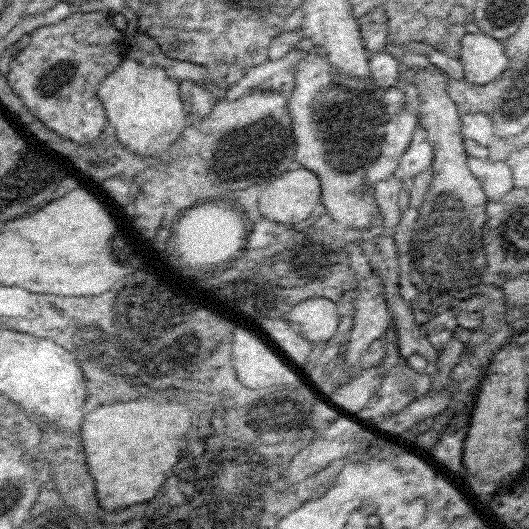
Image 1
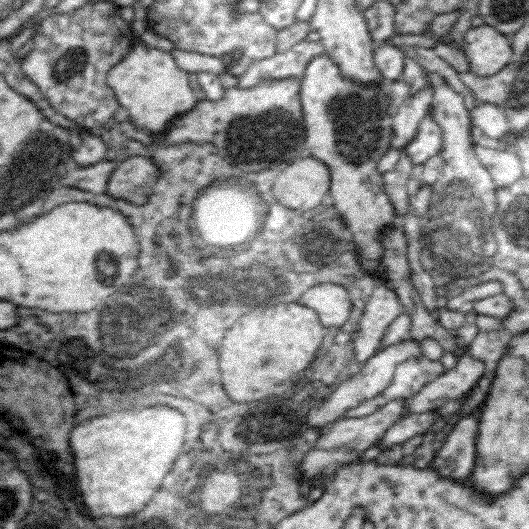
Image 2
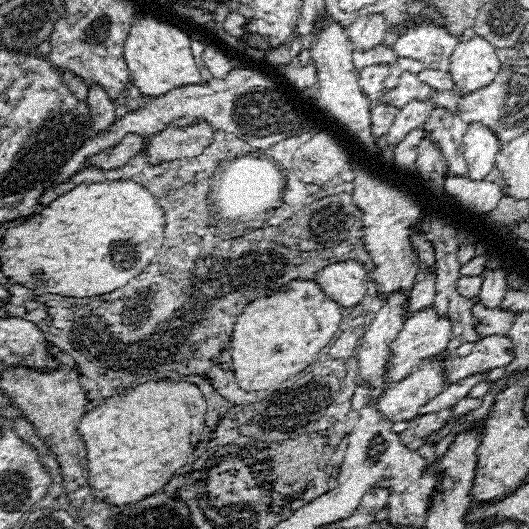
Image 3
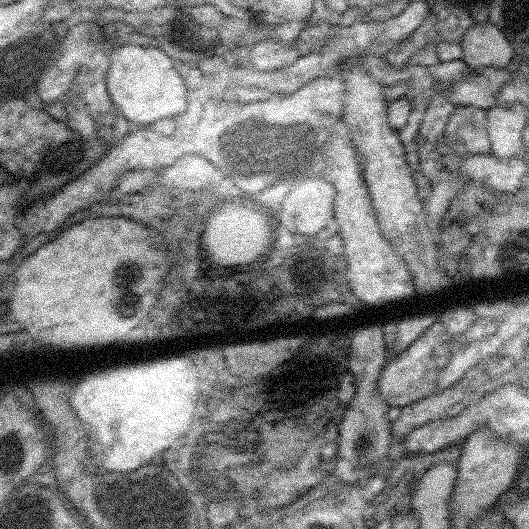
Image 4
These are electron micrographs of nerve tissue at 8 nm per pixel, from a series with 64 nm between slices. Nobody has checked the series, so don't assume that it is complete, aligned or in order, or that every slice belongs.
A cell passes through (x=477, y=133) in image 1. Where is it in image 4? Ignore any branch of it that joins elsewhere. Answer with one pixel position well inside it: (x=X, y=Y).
(x=505, y=124)

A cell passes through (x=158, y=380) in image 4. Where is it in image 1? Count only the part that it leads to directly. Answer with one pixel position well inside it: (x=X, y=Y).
(x=130, y=446)

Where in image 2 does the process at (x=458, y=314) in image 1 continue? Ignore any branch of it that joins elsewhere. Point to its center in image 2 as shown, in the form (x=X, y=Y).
(x=499, y=307)

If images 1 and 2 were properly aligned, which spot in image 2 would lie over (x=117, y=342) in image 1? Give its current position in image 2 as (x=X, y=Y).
(x=102, y=359)

